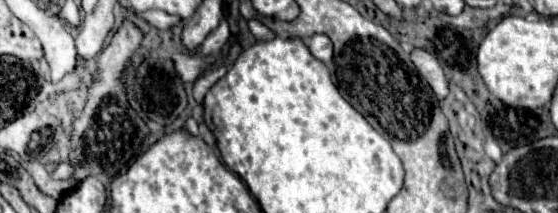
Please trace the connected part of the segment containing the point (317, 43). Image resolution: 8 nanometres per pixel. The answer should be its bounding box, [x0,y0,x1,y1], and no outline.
[307,35,333,65]

